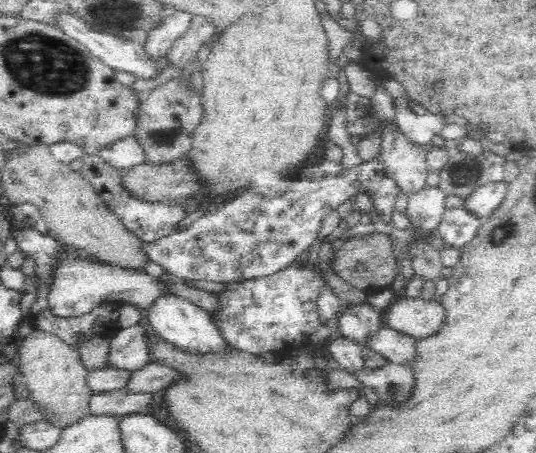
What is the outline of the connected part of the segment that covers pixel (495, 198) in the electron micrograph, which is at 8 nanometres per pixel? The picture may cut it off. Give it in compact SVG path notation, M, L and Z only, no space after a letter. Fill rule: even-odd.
M504 180L482 184L465 200L463 206L485 220L503 202L507 187L508 184Z

